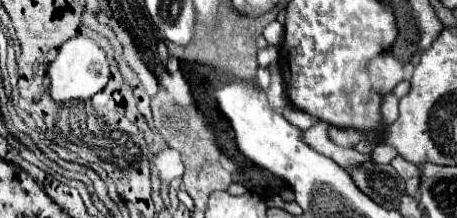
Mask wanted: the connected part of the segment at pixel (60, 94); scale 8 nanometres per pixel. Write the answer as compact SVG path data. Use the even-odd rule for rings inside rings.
M77 35L59 47L59 55L49 63L47 75L51 77L51 97L55 101L69 101L69 99L91 99L95 93L103 91L107 85L111 71L105 51L89 37Z

